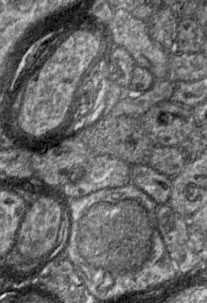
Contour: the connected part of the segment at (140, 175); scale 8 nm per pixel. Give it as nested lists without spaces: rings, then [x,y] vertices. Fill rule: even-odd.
[[[148,164],[132,165],[130,182],[148,194],[157,204],[167,204],[172,190],[172,178]]]

